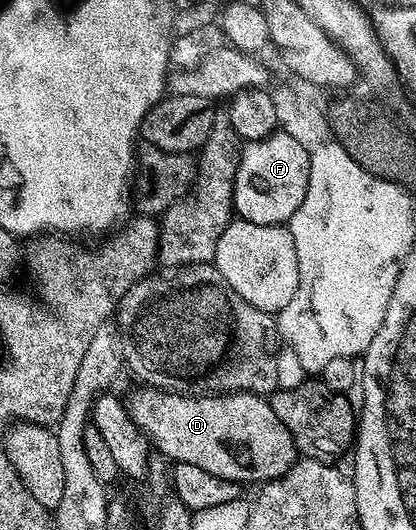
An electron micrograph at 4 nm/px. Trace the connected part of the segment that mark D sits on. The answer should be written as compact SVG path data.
M140 386L132 397L127 397L126 403L134 422L143 429L155 449L157 446L161 452L159 455L169 461L198 466L203 472L236 481L243 486L263 486L269 480L282 478L296 465L298 453L294 438L290 430L282 426L278 414L274 414L271 403L263 396L255 396L249 392L194 396L183 392L166 392L163 388Z

